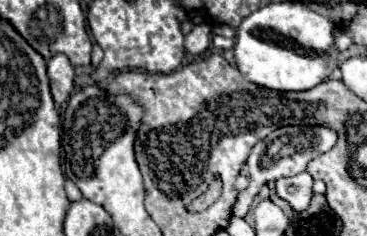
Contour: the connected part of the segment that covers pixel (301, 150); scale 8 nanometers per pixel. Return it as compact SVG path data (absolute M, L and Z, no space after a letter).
M280 127L272 131L266 139L258 141L248 157L248 179L250 179L250 191L254 195L260 193L264 185L270 181L276 181L278 177L290 177L296 173L302 173L306 169L306 163L314 159L316 155L326 153L336 143L336 133L326 127Z

